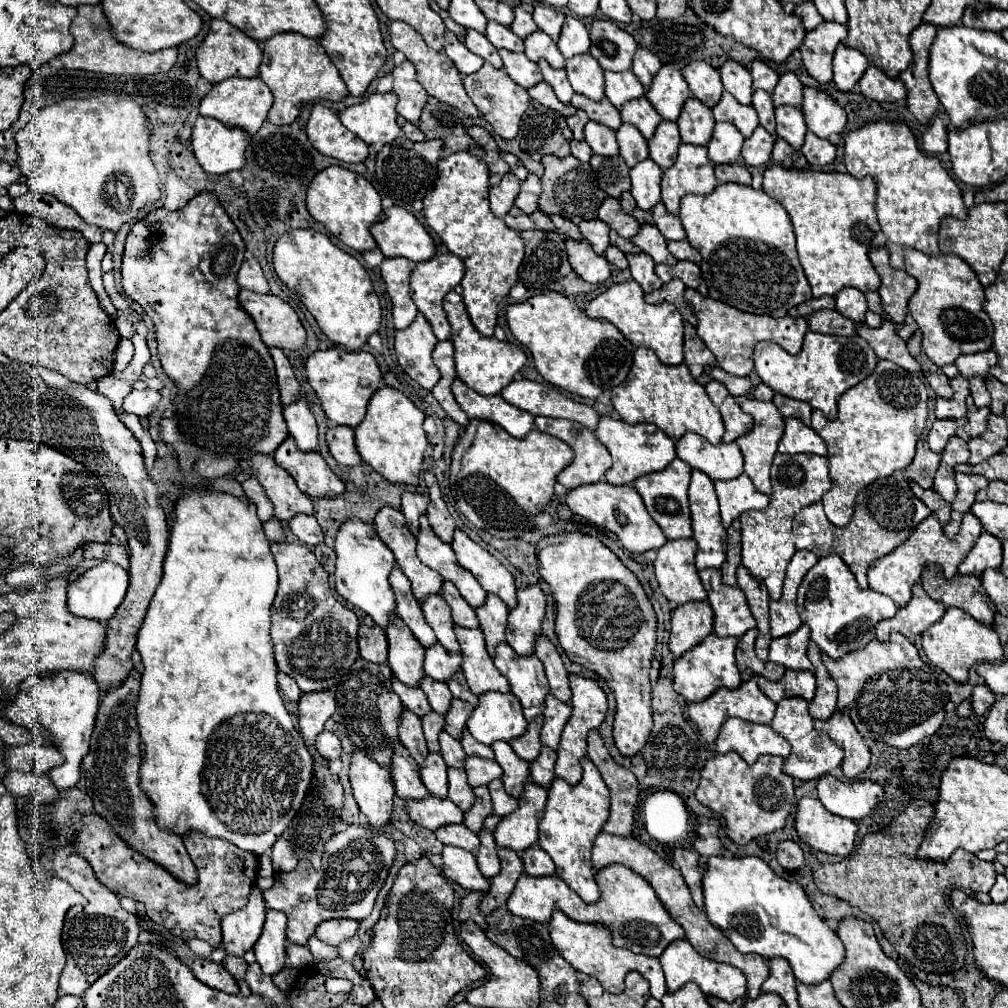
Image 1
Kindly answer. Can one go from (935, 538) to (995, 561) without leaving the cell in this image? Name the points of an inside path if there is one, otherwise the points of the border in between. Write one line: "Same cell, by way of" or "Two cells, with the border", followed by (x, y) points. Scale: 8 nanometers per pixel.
Two cells, with the border (958, 574), (959, 565), (965, 561), (984, 530)

